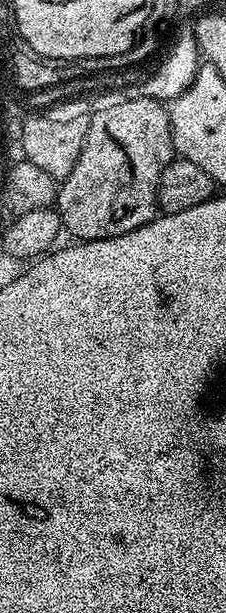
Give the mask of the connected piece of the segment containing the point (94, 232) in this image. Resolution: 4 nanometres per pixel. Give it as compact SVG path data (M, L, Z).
M130 96L128 100L117 101L90 116L83 151L79 151L79 159L75 159L71 175L60 182L57 190L55 208L61 217L64 232L70 233L78 242L102 241L108 237L127 235L158 216L159 175L163 175L167 163L171 163L175 156L169 110L162 102L151 97Z

